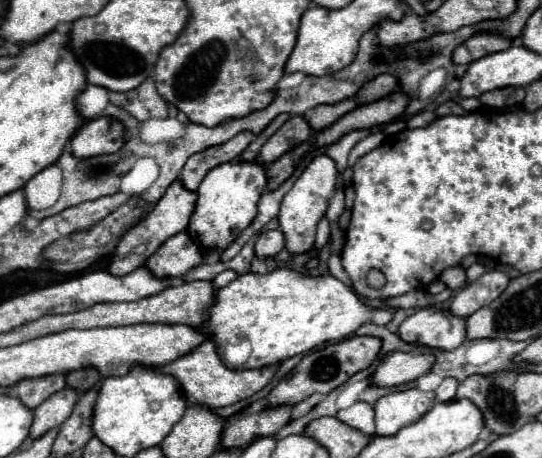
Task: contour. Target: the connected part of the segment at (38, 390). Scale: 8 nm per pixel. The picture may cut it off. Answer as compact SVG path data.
M45 375L37 379L21 379L17 383L17 397L29 407L35 409L49 395L61 391L65 387L65 375Z

